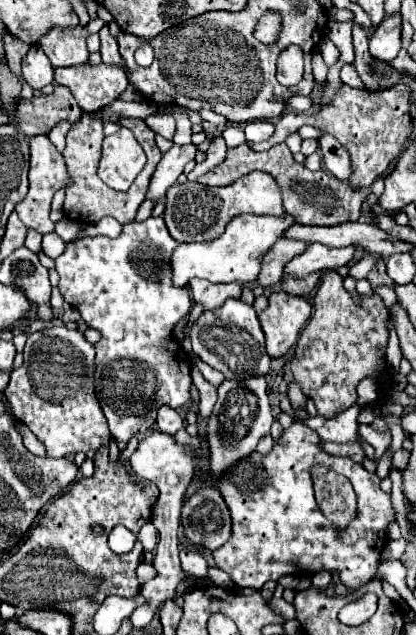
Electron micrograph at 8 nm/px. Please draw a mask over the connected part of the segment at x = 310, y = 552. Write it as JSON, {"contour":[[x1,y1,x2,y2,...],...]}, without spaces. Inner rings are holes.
{"contour":[[293,422,291,428,283,430,281,438,275,442,271,452,267,456,259,454,257,450,249,454,247,458,239,460,231,470,221,474,221,478,215,482,219,488,229,512,231,512,231,538,225,546,213,552,215,566,229,572,233,582,241,588,253,588,261,590,261,586,267,580,279,580,281,576,305,576,305,574,317,574,317,572,337,572,339,582,355,582,345,584,347,588,355,590,369,580,375,578,379,568,379,556,381,550,387,544,385,528,395,522,393,506,389,494,385,494,379,488,379,476,367,472,361,464,353,462,351,458,337,458,327,454,321,448,323,440,315,430,305,426,303,422],[315,464,323,464,343,476,347,476,353,484,353,490,357,494,357,516,353,522,347,524,347,528,339,534,333,534,333,524,323,516,319,510,315,496,313,496,313,482,309,476,309,468]]}

